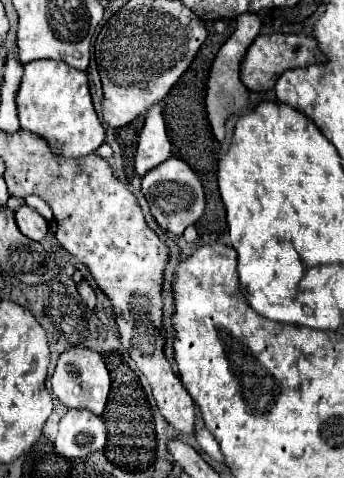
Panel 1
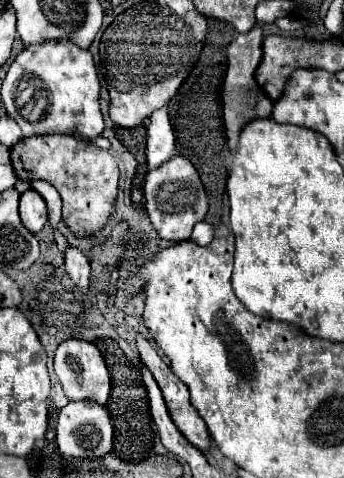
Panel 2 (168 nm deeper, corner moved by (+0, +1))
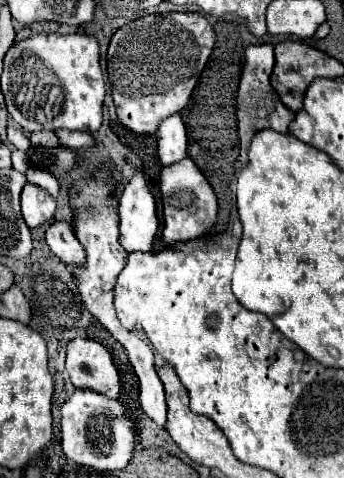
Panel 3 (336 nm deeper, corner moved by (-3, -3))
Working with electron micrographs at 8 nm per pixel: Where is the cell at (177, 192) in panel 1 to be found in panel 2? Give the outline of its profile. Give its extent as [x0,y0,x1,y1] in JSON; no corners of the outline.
[144,156,208,242]

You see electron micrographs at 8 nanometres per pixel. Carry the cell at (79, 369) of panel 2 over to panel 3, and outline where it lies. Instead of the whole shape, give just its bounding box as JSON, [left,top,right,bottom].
[67,338,119,398]

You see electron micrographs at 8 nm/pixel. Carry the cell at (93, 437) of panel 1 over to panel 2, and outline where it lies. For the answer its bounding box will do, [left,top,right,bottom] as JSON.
[56,400,114,458]

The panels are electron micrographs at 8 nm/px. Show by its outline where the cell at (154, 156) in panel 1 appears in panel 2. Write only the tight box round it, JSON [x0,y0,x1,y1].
[146,108,176,168]

